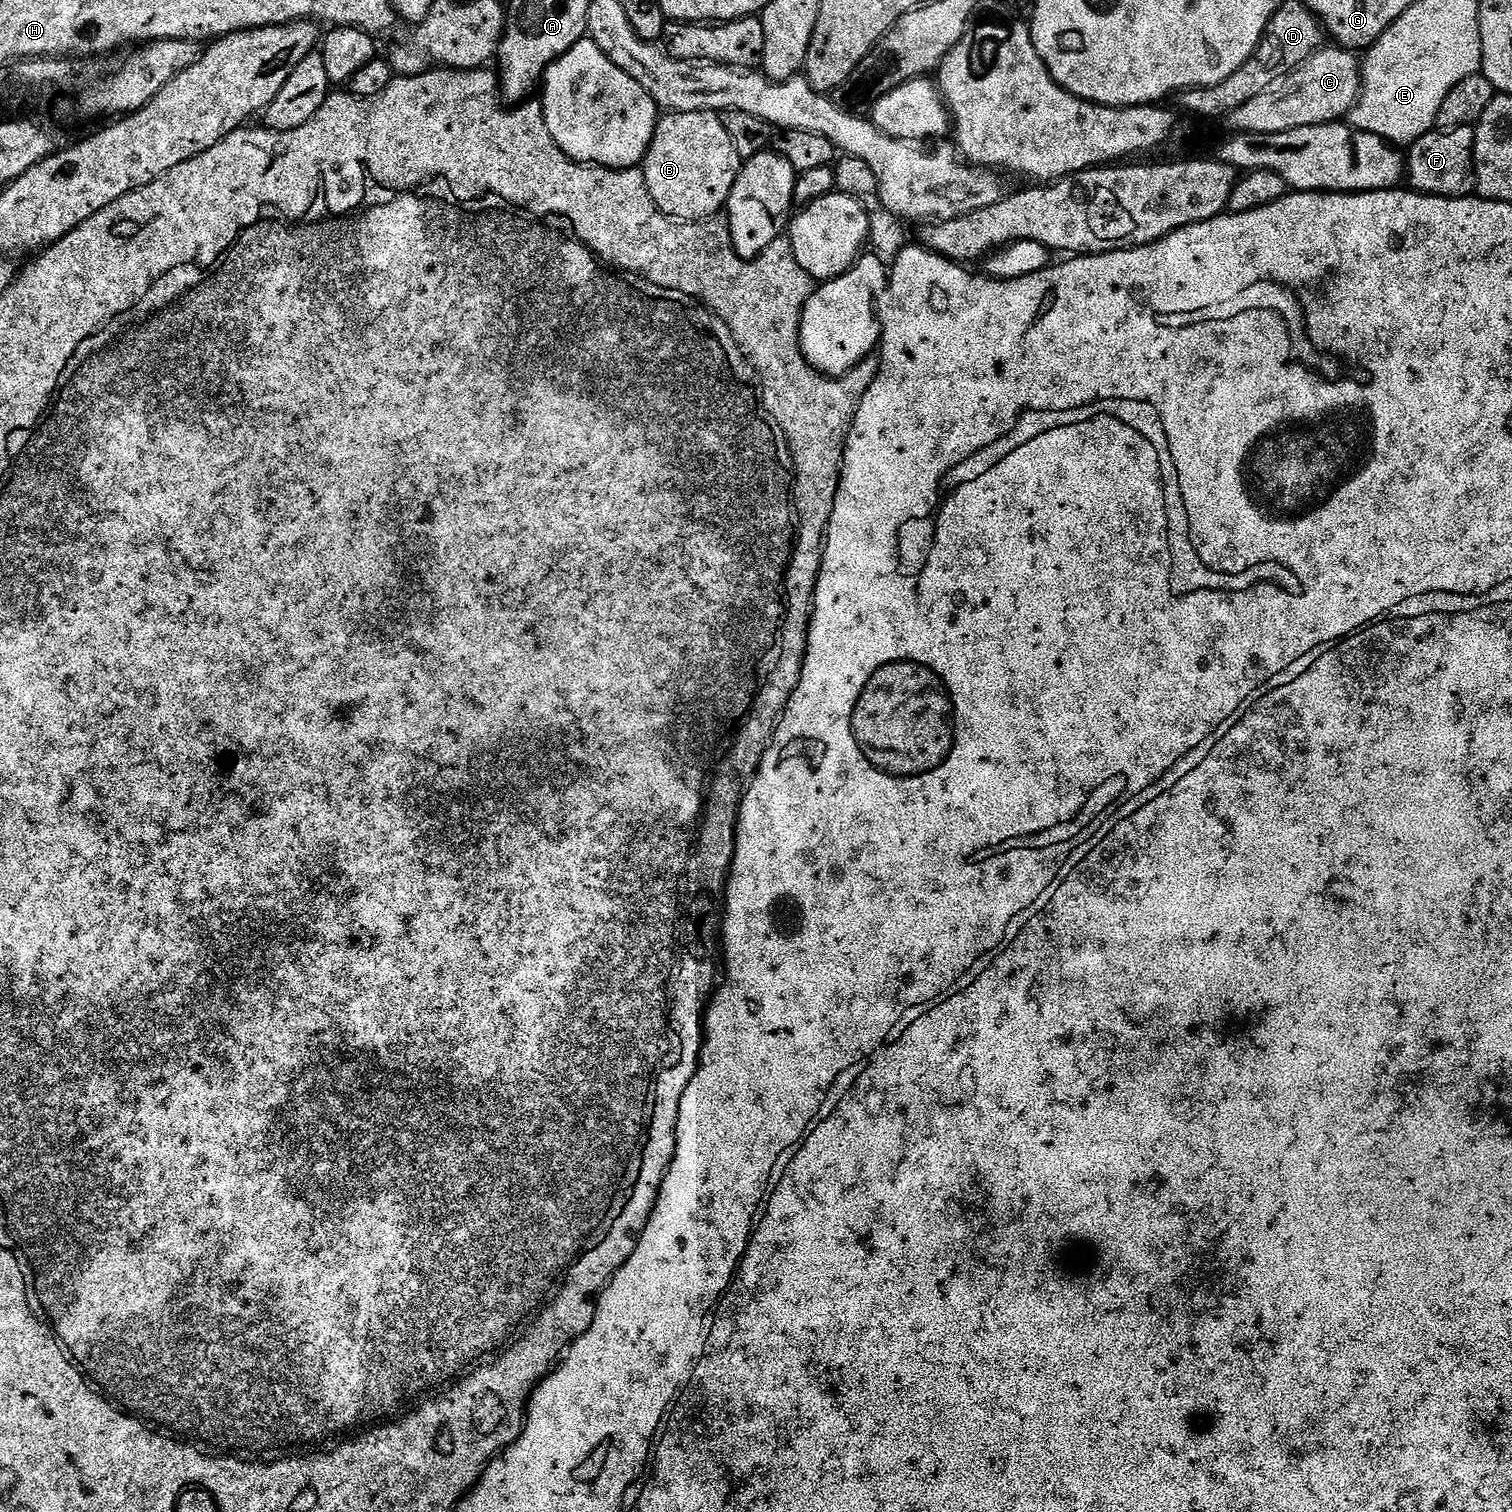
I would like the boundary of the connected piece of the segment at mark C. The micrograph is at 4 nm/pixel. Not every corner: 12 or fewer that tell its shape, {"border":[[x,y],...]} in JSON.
{"border":[[1321,47],[1230,118],[1237,133],[1343,121],[1361,61]]}

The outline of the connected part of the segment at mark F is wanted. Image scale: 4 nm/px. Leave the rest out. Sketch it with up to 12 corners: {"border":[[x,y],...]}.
{"border":[[1475,127],[1433,130],[1406,152],[1406,184],[1457,200],[1474,188]]}

